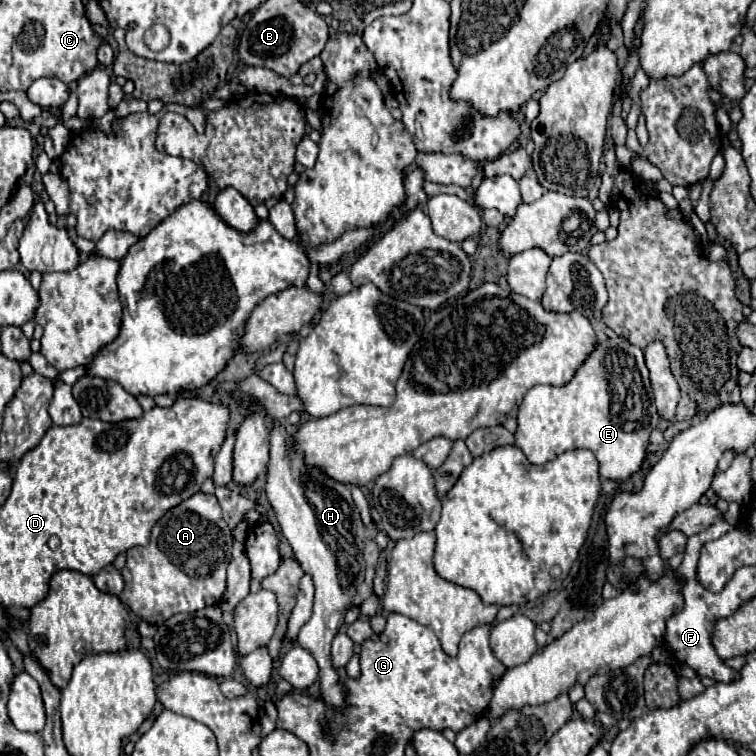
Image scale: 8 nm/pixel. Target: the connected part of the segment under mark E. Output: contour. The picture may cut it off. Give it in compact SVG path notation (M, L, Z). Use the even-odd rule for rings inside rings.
M599 333L593 353L567 385L535 385L527 391L517 413L515 443L535 465L553 461L565 451L589 449L599 461L601 479L625 481L629 475L639 471L649 435L657 425L659 413L653 405L653 389L643 351L637 349L637 345L631 345L625 337L607 337Z

